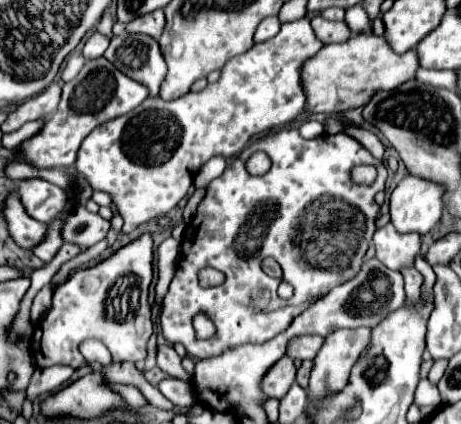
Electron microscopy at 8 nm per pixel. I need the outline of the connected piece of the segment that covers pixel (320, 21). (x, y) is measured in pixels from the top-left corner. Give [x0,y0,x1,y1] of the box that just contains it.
[312,16,352,44]

